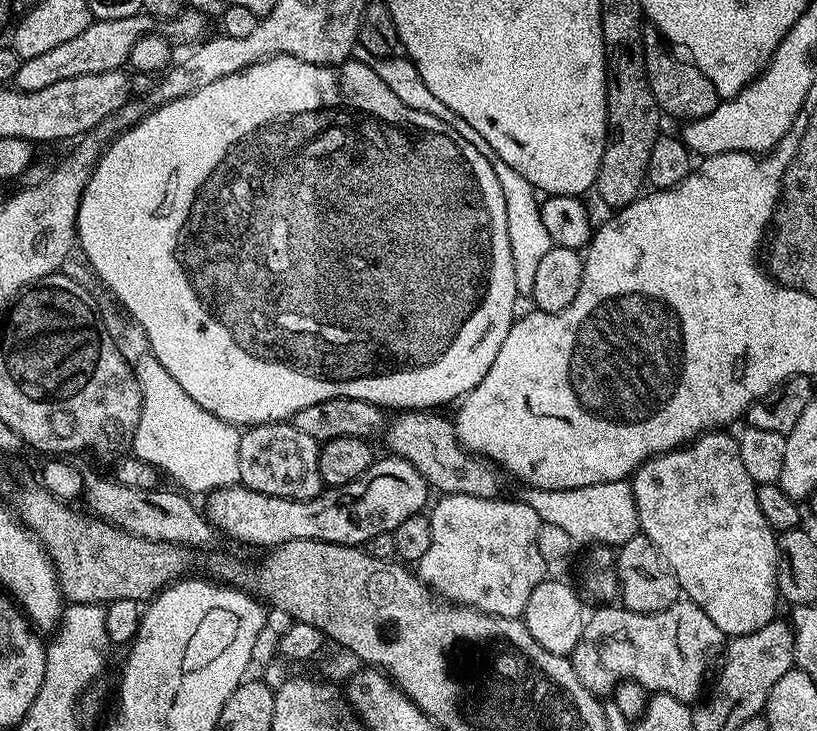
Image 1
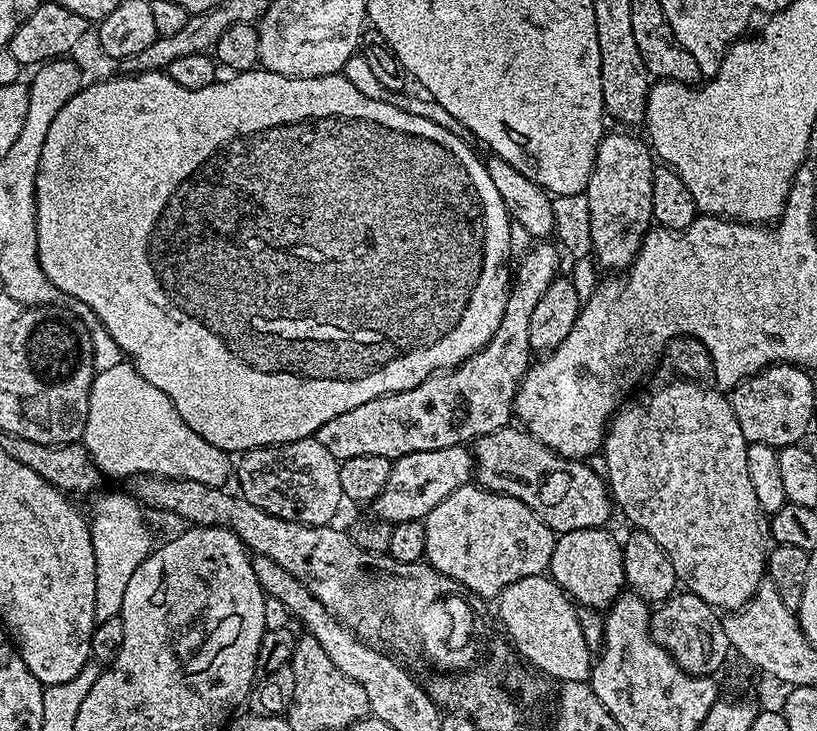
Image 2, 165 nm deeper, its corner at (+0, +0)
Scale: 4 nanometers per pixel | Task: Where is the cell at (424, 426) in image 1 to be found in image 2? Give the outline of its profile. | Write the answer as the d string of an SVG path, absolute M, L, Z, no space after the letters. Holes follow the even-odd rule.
M516 427L516 428L515 428ZM523 427L499 428L485 436L479 436L471 445L474 457L474 480L487 492L497 492L510 498L518 498L546 526L559 534L590 527L605 527L614 513L614 501L605 477L582 460L567 460L554 450L538 442Z

